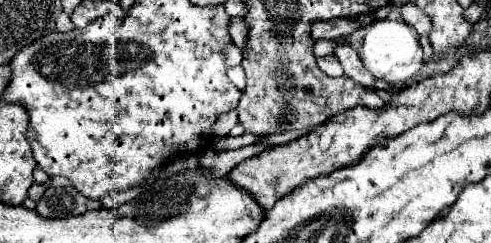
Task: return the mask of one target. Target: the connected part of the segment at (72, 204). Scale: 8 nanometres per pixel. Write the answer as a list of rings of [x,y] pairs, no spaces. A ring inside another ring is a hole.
[[[71,185],[63,189],[49,187],[41,197],[41,201],[37,203],[37,213],[43,217],[71,217],[71,215],[83,215],[85,211],[91,209],[101,209],[101,201],[83,197]]]

